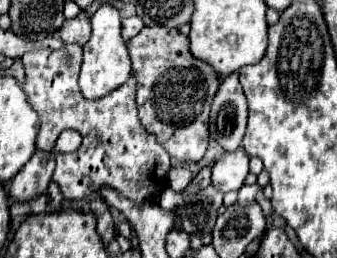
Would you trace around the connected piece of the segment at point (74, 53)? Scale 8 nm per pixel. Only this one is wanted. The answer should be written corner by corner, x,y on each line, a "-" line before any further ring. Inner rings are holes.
64,45
60,51
52,49
36,49
22,55
24,71
26,71
26,83
24,93
28,95
28,103
32,109
40,113
40,133
36,145
42,151
54,153
56,159
56,171
54,181
58,183
64,199
84,199
92,195
94,191
100,191
102,187
110,187
114,191
120,191
124,197
128,197
134,203
146,203
154,201
160,191
166,187
166,173
170,167
170,155
156,143
154,135
148,135
146,129
138,121
136,101
134,101
134,77
120,89
112,91
108,97
102,97
98,101
86,101
78,89
78,71
82,63
82,47
78,45
-
64,129
76,129
82,135
82,145
74,153
58,153
54,151
56,139

